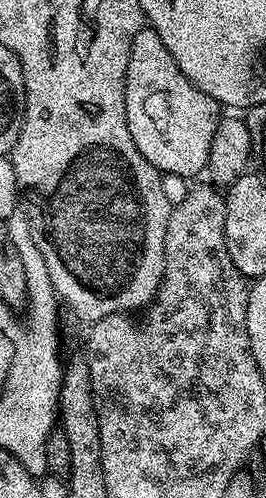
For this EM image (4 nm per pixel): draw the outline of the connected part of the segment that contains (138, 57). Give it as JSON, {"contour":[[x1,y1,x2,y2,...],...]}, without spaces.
{"contour":[[143,27,131,42,131,58,127,62,125,79,127,130,139,146,139,154,162,174,197,176,206,171,211,154,211,138,215,138,217,123,223,119,222,105,203,94,175,66,171,50,163,46,163,38,151,27]]}

